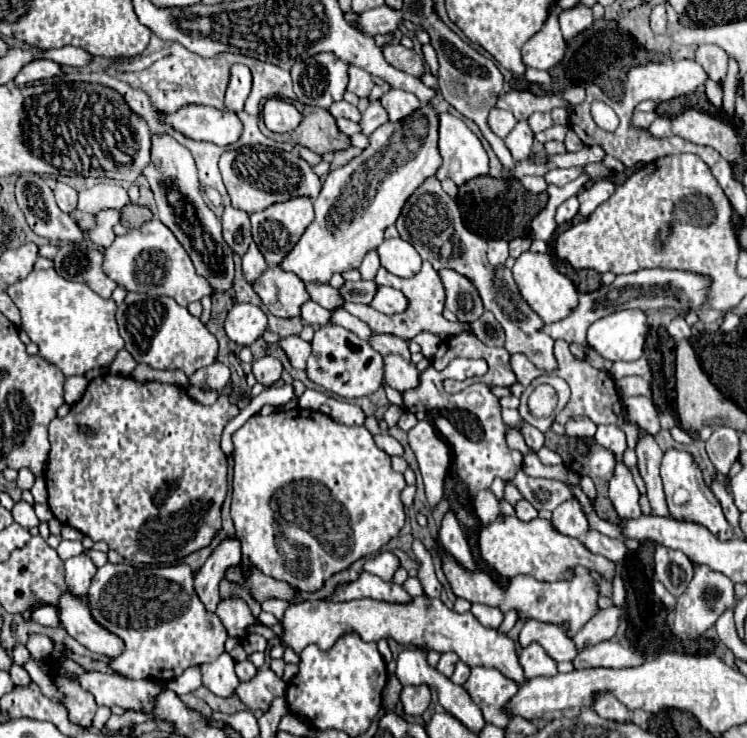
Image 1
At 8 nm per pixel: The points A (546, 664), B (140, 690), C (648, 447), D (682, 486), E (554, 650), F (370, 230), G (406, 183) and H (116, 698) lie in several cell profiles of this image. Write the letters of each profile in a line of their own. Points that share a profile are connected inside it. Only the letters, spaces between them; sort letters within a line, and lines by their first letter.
A
B H
C
D
E
F G

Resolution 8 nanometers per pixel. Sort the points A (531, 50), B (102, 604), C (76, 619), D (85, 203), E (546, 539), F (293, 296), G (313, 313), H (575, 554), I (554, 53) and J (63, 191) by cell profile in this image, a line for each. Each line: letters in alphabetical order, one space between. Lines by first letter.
A I
B
C
D
E H
F
G
J

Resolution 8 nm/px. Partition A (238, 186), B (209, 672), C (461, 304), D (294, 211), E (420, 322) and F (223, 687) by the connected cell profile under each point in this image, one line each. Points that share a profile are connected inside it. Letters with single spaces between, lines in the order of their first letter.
A
B F
C
D
E

